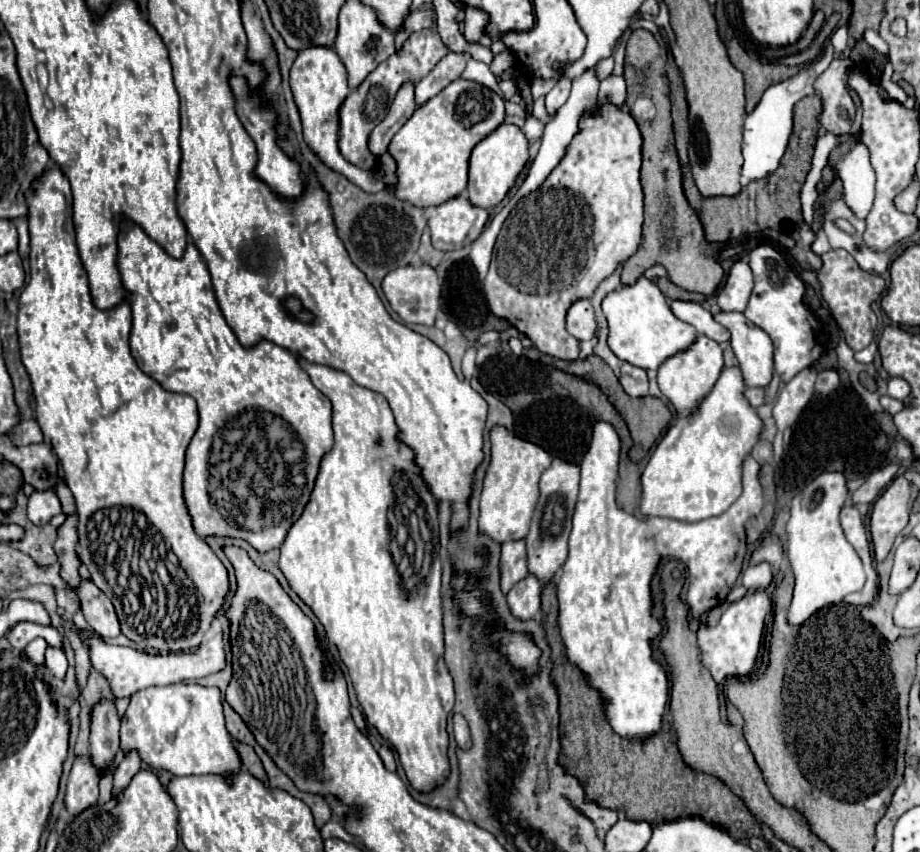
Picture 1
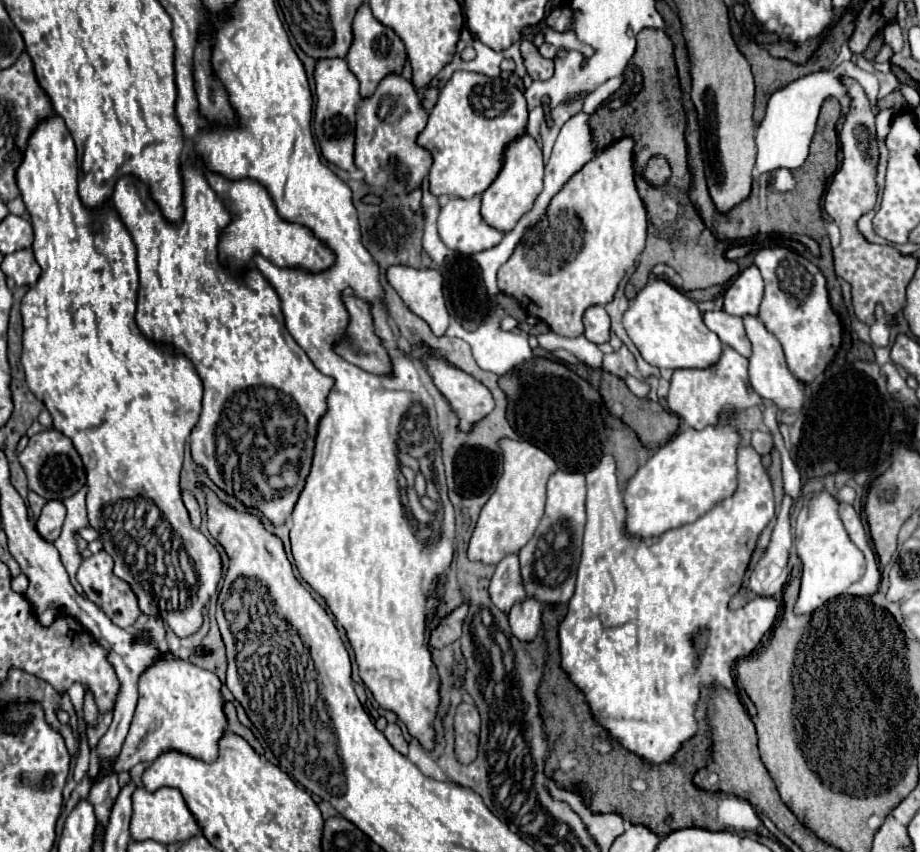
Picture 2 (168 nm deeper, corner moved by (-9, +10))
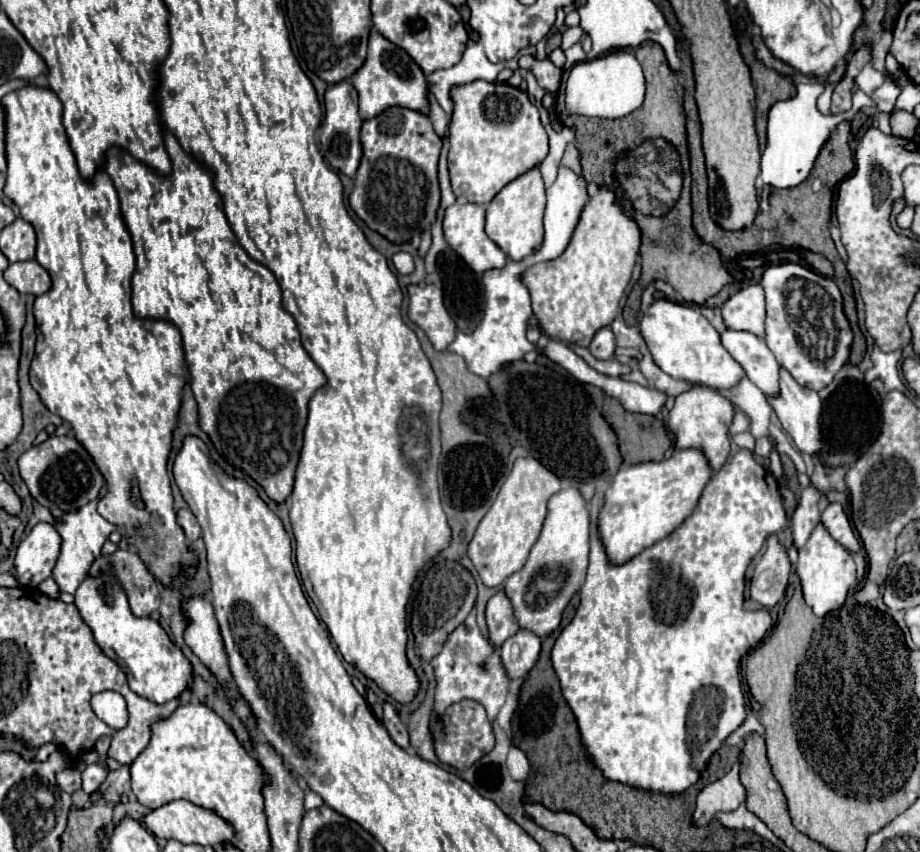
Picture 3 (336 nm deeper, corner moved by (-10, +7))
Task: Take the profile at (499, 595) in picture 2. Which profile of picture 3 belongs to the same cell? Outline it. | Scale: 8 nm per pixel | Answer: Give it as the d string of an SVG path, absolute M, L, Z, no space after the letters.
M503 592L495 594L487 604L487 628L489 628L489 644L499 650L503 642L517 634L519 626L515 624L515 616L511 616L511 604L507 604L507 596Z

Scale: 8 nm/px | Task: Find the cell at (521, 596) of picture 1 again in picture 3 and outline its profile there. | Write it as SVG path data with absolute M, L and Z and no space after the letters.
M519 630L511 636L501 648L501 666L505 676L511 680L527 676L527 672L535 666L541 650L541 640L533 632Z

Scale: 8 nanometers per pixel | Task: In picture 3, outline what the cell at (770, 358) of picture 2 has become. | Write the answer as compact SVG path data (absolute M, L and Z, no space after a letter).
M781 368L781 378L779 378L779 384L781 384L781 394L775 396L775 398L769 398L769 404L773 406L783 430L793 438L795 446L803 452L803 454L809 454L809 456L819 456L819 452L823 450L825 446L825 436L823 436L823 430L821 430L821 416L823 416L823 404L821 404L821 398L815 390L811 388L805 388L801 384L795 382L795 378L785 370Z

